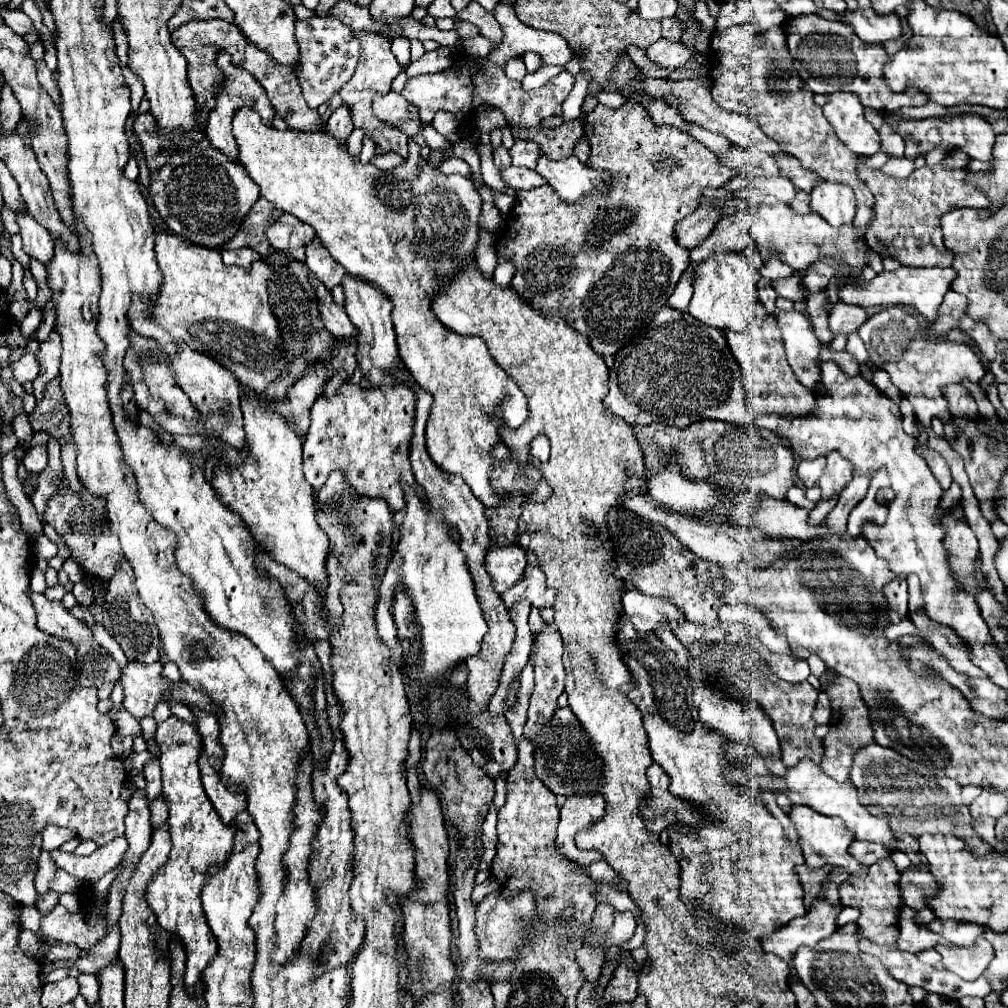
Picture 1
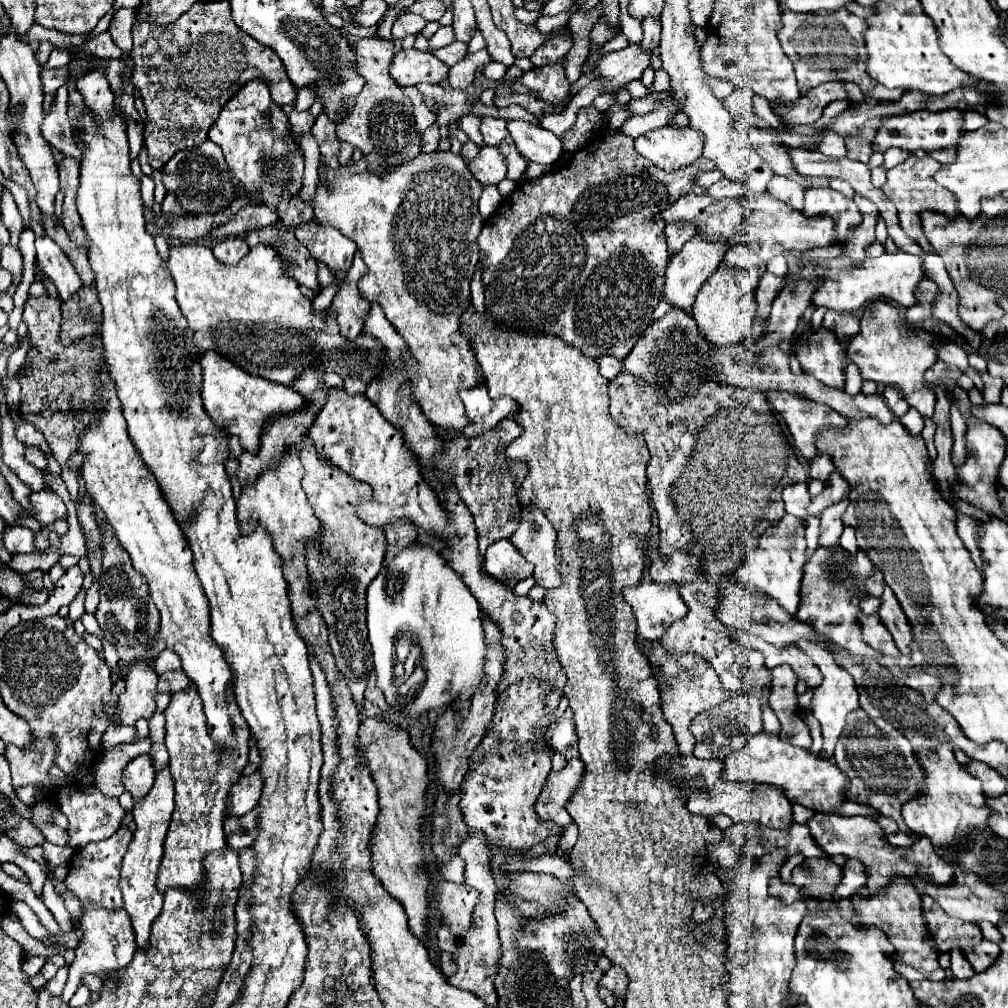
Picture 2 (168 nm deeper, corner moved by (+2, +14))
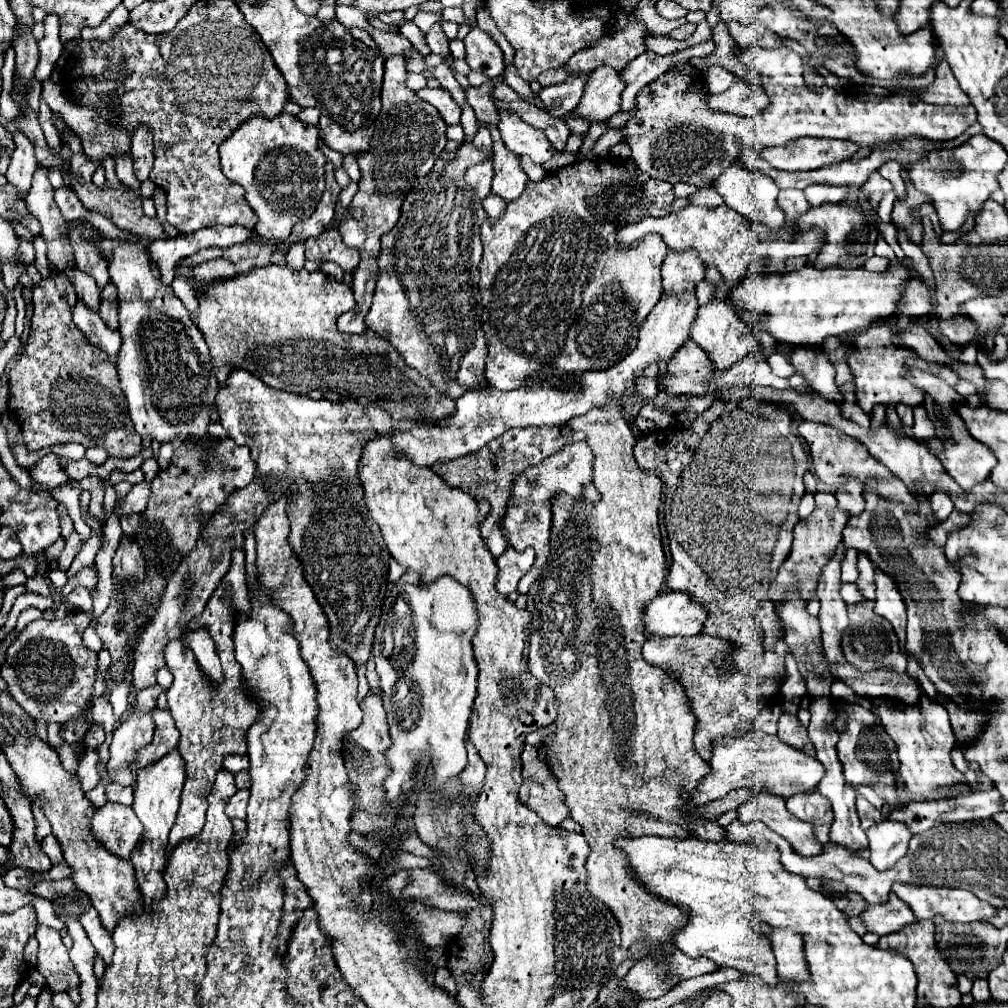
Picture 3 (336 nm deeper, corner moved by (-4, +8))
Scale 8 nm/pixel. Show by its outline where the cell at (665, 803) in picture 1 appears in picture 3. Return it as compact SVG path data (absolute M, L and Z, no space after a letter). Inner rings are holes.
M762 791L752 795L736 811L742 823L762 821L764 825L768 825L772 831L782 835L800 855L818 855L820 841L814 837L812 825L794 817L786 809L786 801L782 797Z

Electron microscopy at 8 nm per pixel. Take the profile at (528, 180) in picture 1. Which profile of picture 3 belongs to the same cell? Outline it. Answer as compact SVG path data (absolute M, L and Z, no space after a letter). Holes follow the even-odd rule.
M486 159L474 167L470 167L466 171L466 181L468 185L474 187L476 195L480 195L480 199L490 195L490 187L492 187L492 177L494 177L494 169L492 169L492 161Z

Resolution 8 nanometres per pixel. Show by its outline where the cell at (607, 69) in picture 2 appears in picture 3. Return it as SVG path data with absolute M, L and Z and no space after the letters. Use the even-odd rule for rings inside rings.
M602 65L592 71L590 83L574 109L576 115L588 119L588 121L602 121L620 111L620 101L622 101L622 91L624 91L624 81L620 77L620 71Z

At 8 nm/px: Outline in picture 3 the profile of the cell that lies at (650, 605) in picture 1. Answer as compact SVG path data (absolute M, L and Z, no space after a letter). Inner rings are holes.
M662 591L644 607L644 629L652 637L698 635L706 621L706 611L684 593Z

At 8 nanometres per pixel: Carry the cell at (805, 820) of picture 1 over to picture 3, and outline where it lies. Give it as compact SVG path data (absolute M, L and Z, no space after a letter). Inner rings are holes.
M894 883L892 893L902 899L918 919L932 919L936 913L944 915L946 921L954 923L970 923L970 921L980 921L988 919L994 915L994 907L986 901L980 901L974 893L962 891L962 889L950 889L950 887L928 887L928 885L910 885L910 883Z

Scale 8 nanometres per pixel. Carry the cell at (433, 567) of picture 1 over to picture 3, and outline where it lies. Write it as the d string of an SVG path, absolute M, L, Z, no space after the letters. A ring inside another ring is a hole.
M448 575L432 583L404 583L402 591L392 591L384 599L372 655L394 739L392 749L386 751L392 767L392 775L386 779L386 801L402 799L402 809L410 807L410 801L400 793L402 783L422 779L420 773L430 763L434 767L434 781L442 793L456 797L460 791L458 773L466 767L464 741L476 697L478 667L472 651L476 631L476 597ZM400 603L408 609L406 619L398 619Z

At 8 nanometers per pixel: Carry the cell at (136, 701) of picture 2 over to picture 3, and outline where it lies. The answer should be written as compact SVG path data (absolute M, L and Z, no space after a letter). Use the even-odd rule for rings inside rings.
M154 711L132 713L124 717L124 721L116 727L110 743L110 761L108 761L108 771L114 771L114 783L134 785L130 765L136 759L138 747L152 741L156 727L152 713Z

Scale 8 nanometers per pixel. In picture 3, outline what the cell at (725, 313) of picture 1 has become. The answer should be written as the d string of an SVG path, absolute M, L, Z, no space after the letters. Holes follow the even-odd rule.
M728 297L726 299L712 299L704 307L698 307L698 315L696 315L696 323L692 325L690 339L694 343L698 343L710 355L710 359L718 371L724 371L732 363L740 361L756 345L756 337L752 335L748 323L744 323L740 311L736 311L734 303Z

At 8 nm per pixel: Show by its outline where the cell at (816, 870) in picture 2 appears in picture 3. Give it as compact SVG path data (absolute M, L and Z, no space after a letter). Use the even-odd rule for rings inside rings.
M890 893L888 901L884 903L866 903L866 909L858 917L868 931L878 935L888 935L892 931L898 931L898 927L916 921L910 907L902 903L894 893Z

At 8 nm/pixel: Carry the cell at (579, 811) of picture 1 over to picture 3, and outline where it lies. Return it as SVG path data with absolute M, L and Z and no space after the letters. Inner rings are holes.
M530 745L524 747L522 755L522 777L520 801L532 811L536 811L546 825L558 827L564 819L570 817L568 807L564 805L564 795L558 789L558 779L552 775L546 761L538 759L538 751Z

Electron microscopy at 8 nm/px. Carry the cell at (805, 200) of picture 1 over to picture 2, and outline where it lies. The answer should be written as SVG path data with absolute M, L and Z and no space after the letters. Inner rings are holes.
M774 175L774 177L770 179L770 185L768 185L766 191L768 191L774 199L778 199L778 201L790 205L792 209L802 211L804 191L802 191L802 187L796 183L796 179Z

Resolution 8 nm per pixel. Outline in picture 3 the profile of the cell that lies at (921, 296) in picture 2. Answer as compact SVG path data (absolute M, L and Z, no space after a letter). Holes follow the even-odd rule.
M910 279L906 285L906 291L898 303L896 315L910 315L910 317L920 317L928 315L932 309L932 295L928 287L918 279Z

